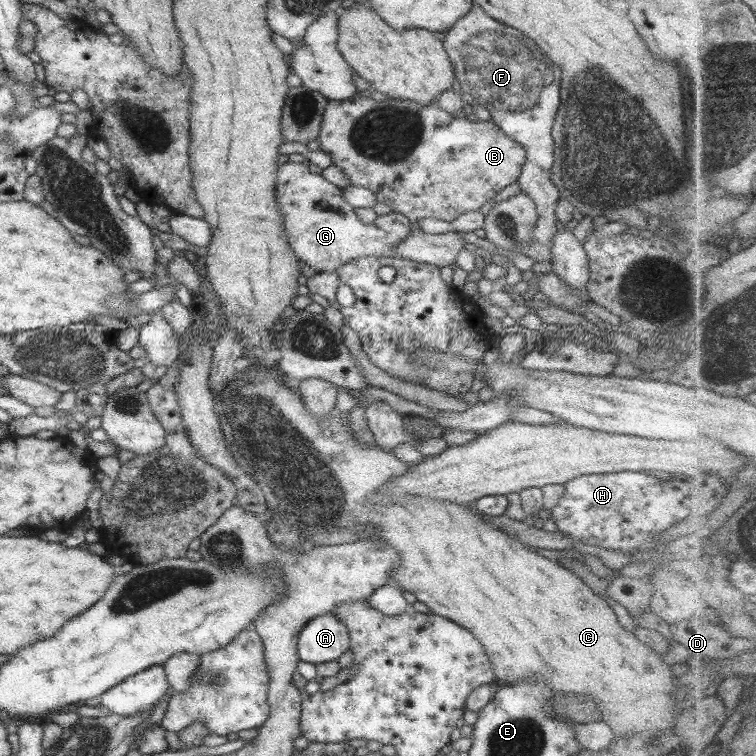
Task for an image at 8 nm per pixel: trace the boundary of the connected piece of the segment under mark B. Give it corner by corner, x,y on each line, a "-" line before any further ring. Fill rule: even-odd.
356,95
348,100
328,101
324,116
321,122
321,128
317,140
320,141
319,149
330,154
332,164
342,168
344,174
350,178
351,186
360,186
370,190
375,195
378,203
386,204
393,212
404,214
412,225
416,225
424,218
434,218
436,220
453,222
456,218
471,211
479,211
487,202
490,202
504,190
508,185
519,180
522,168
526,162
526,151
521,144
512,140
504,134
492,120
490,121
470,121
469,119
458,118
446,110
440,108
436,102
431,104
416,104
412,100
396,99
386,97
382,101
374,100
372,97

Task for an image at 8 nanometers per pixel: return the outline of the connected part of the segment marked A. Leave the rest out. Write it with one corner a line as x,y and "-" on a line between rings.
326,613
309,620
299,636
300,661
314,665
338,661
349,650
350,632
334,614

